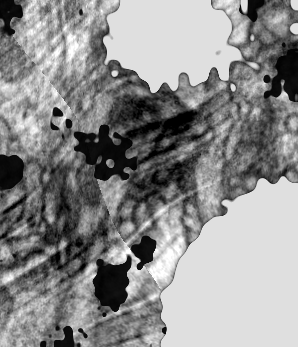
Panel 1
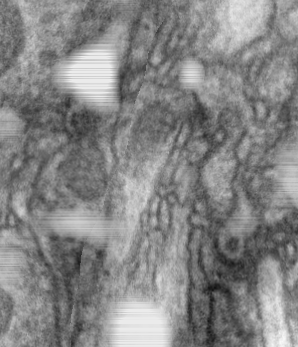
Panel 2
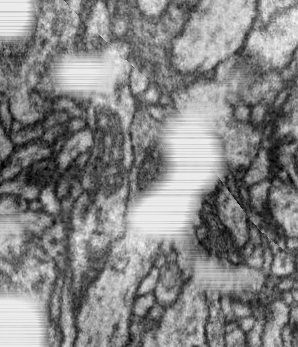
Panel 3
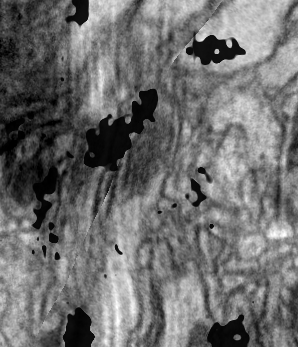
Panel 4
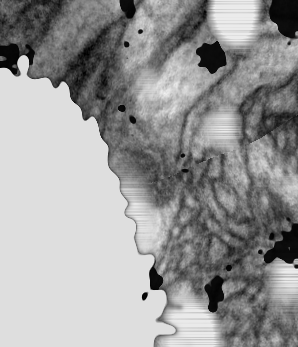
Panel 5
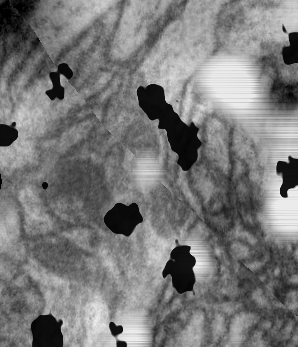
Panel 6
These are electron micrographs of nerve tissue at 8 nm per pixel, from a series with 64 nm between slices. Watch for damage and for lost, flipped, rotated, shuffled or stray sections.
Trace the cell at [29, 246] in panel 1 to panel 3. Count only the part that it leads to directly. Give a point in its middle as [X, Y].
[37, 223]

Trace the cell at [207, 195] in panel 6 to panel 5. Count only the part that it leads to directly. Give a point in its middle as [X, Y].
[224, 194]

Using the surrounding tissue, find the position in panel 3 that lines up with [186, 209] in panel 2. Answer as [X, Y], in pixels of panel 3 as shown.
[207, 245]

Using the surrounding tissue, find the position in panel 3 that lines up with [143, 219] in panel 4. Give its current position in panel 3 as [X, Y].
[159, 243]

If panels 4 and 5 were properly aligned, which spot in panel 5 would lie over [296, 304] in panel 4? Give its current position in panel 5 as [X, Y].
[297, 310]

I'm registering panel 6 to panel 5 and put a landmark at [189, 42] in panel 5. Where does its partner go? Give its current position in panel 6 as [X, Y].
[176, 20]

